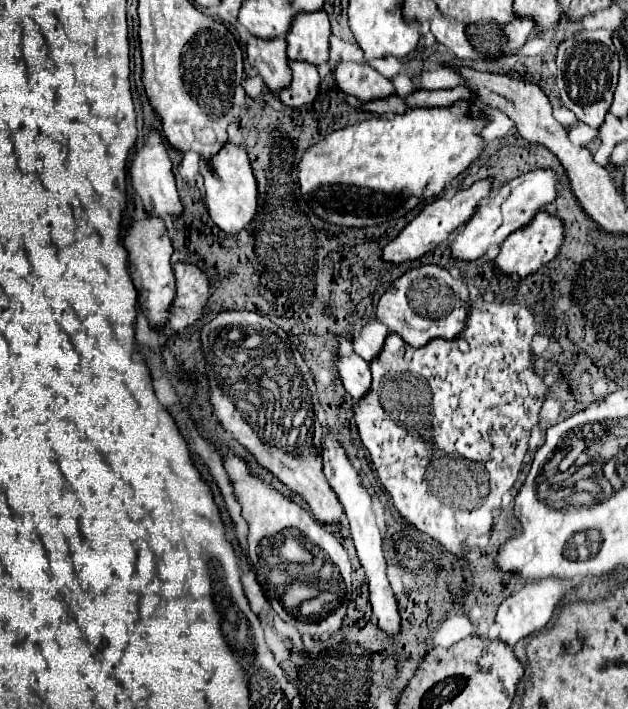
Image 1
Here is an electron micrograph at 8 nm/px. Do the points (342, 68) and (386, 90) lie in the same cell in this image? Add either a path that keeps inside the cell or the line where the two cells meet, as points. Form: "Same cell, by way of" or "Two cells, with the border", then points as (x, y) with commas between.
Same cell, by way of (369, 71)

